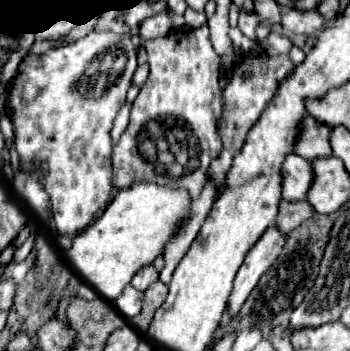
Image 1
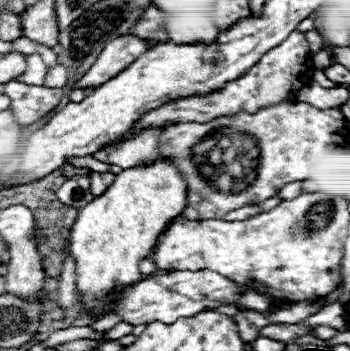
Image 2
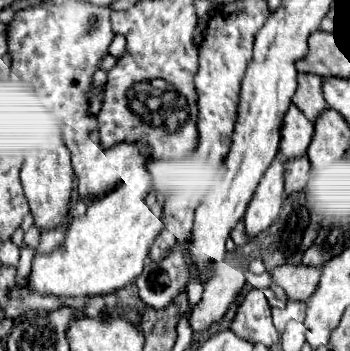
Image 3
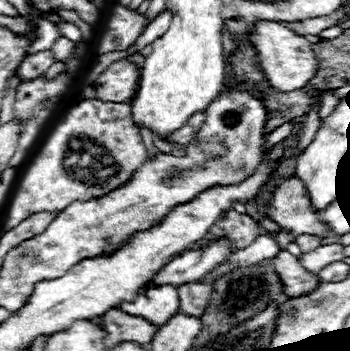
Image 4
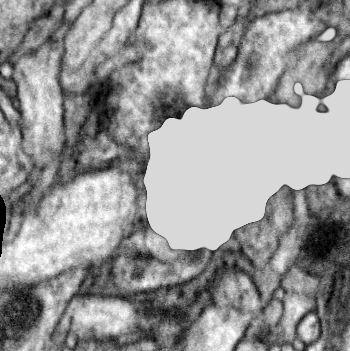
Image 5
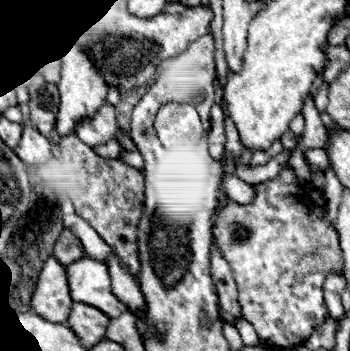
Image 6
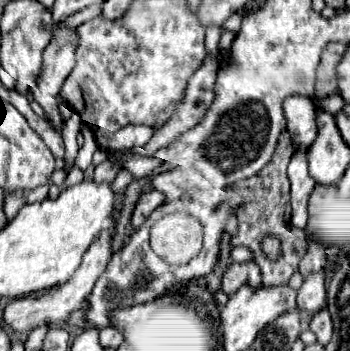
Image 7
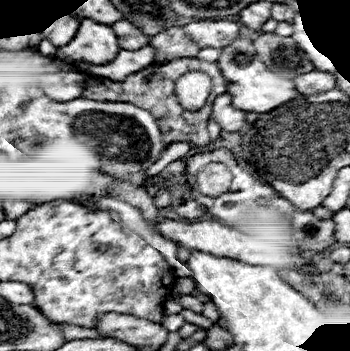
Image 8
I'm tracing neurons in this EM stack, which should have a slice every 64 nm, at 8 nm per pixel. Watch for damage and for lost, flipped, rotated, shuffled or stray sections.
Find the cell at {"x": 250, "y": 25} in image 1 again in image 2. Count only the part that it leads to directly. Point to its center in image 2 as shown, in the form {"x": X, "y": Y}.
{"x": 337, "y": 73}

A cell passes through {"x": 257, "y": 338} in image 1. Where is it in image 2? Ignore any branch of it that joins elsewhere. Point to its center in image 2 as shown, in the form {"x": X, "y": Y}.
{"x": 57, "y": 77}

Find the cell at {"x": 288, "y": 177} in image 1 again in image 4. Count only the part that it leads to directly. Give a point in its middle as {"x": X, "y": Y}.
{"x": 155, "y": 304}

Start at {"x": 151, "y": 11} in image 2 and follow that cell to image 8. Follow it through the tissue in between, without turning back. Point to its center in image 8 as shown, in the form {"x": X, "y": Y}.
{"x": 129, "y": 36}

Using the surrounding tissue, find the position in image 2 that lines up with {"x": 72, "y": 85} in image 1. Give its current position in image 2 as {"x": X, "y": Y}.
{"x": 295, "y": 252}

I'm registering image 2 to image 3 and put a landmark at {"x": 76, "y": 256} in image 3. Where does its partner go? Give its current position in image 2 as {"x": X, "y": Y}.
{"x": 107, "y": 277}

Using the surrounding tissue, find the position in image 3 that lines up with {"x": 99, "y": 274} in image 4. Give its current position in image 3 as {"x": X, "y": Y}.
{"x": 262, "y": 89}

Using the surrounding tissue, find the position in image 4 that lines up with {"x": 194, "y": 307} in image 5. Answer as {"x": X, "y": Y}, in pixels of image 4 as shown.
{"x": 292, "y": 152}

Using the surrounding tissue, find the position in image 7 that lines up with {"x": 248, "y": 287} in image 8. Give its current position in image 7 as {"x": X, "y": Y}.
{"x": 66, "y": 242}

